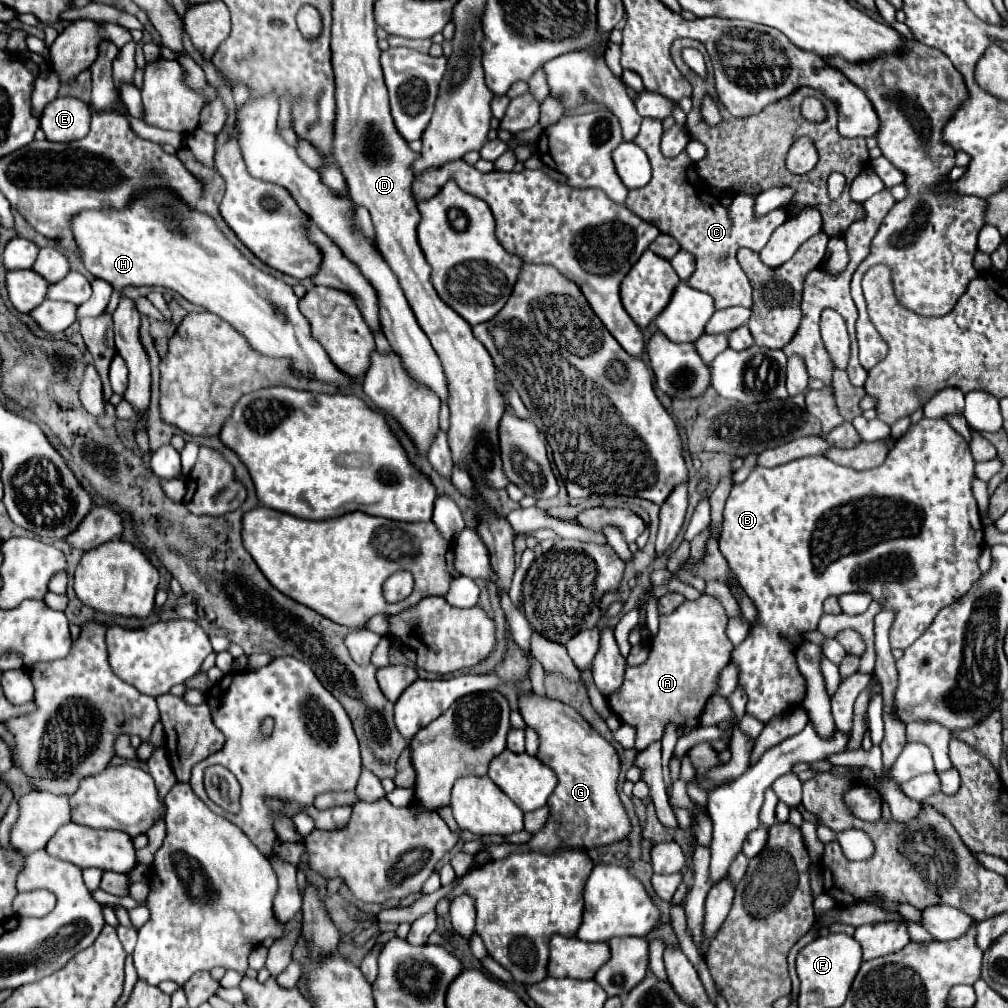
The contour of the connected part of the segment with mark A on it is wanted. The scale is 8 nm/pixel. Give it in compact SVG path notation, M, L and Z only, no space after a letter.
M701 595L697 601L683 601L673 613L659 617L659 631L655 637L651 637L647 661L637 667L627 665L623 685L607 697L609 709L621 719L621 723L635 727L637 751L649 747L653 741L661 741L665 727L669 723L677 727L679 737L687 735L689 731L701 725L701 713L705 709L705 703L709 701L709 697L717 693L719 673L731 661L733 643L729 641L725 629L727 629L727 615L723 615L723 607L719 607L719 601L711 599L709 595Z

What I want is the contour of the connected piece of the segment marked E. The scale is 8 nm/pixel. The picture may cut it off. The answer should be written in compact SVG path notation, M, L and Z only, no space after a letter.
M57 97L45 105L41 115L41 129L49 141L69 143L83 139L89 133L91 111L89 105L75 97Z

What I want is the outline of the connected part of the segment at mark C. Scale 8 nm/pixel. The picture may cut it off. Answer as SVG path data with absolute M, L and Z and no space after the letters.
M650 117L643 118L641 131L633 139L633 143L637 143L647 153L651 167L653 167L653 179L649 181L647 187L629 191L625 205L635 215L639 215L643 221L653 223L661 233L675 237L683 249L695 255L697 269L687 279L687 283L699 291L709 293L715 299L715 309L733 307L733 305L751 307L753 305L751 283L745 271L741 269L741 265L735 261L737 249L739 247L763 247L763 251L759 253L761 259L765 263L771 261L771 267L779 267L795 255L801 243L805 243L809 237L813 237L815 233L823 229L821 213L815 209L805 209L787 219L783 209L773 209L767 215L757 217L757 223L755 223L755 197L753 195L737 195L733 199L733 207L727 211L719 203L719 199L711 195L709 185L703 179L699 179L699 175L695 173L695 165L687 157L685 151L673 159L661 155L662 134L663 127L660 120Z

